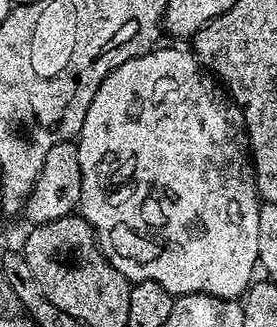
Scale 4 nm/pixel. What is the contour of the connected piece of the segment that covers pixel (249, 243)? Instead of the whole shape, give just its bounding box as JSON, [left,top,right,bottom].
[76,48,260,299]

